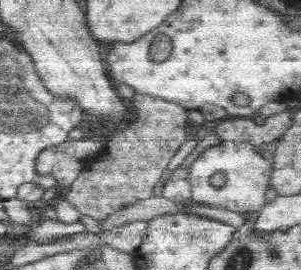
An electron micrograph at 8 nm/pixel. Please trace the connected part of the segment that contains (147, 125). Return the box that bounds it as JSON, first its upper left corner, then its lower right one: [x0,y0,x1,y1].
[66,92,189,221]

